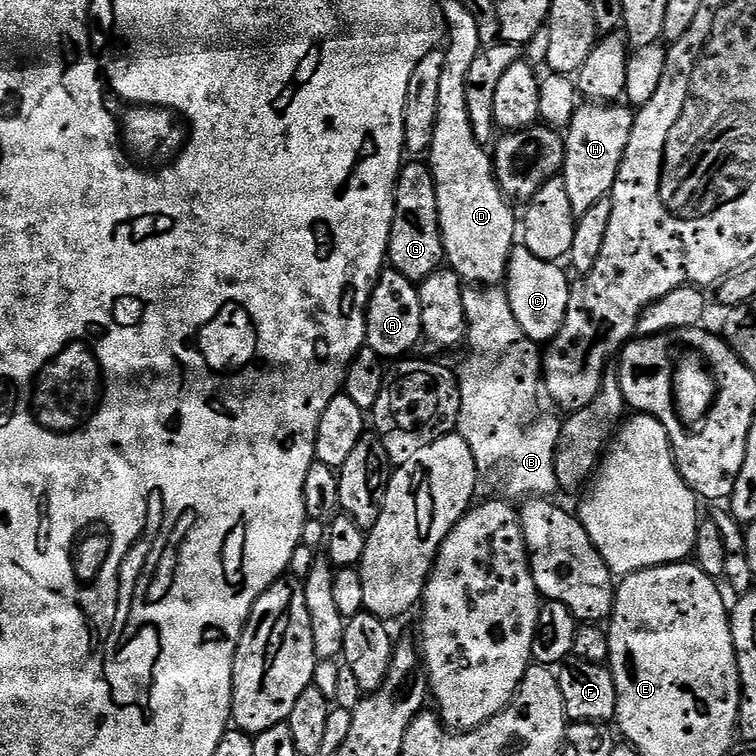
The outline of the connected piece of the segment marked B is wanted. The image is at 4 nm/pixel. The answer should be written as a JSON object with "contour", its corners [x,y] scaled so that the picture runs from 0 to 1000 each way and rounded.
{"contour":[[[615,380],[611,405],[616,405],[619,427],[619,478],[606,487],[606,574],[622,590],[631,620],[657,619],[680,655],[729,657],[729,651],[737,649],[733,611],[742,557],[730,550],[704,556],[709,550],[709,528],[717,524],[716,462],[685,431],[665,380]]]}

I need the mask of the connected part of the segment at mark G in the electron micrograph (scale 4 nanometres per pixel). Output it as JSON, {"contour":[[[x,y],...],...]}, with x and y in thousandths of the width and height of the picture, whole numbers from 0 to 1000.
{"contour":[[[561,214],[536,216],[524,238],[524,276],[516,304],[512,348],[546,373],[562,370],[574,357],[589,353],[587,315],[582,310],[579,257],[571,224]]]}

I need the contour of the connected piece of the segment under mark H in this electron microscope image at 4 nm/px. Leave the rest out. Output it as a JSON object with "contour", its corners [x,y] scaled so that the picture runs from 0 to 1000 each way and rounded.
{"contour":[[[772,135],[759,151],[746,180],[746,221],[743,231],[754,257],[759,283],[769,286],[798,259],[806,258],[817,235],[820,216],[833,188],[839,148],[815,135]]]}

